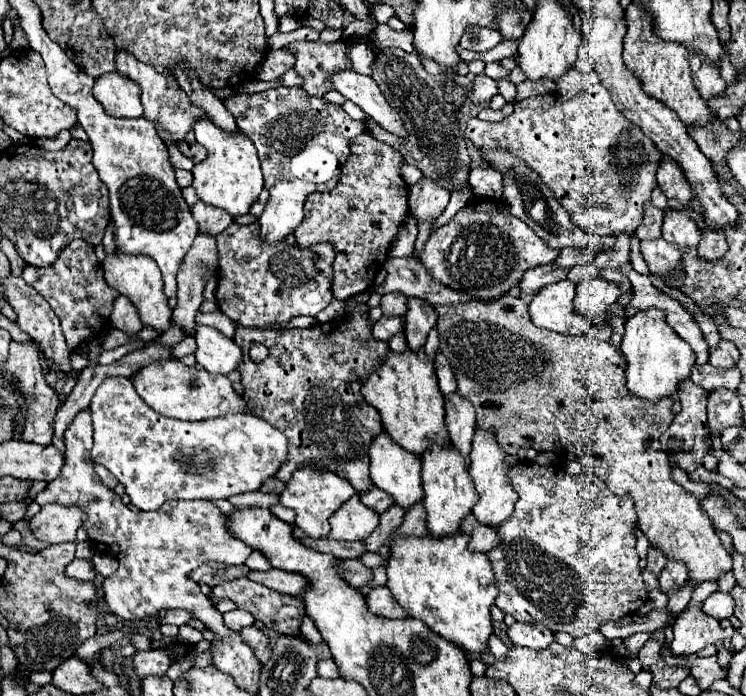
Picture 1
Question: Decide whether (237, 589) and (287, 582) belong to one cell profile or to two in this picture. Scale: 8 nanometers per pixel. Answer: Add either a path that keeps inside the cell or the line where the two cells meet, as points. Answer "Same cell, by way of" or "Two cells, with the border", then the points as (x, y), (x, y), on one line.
Two cells, with the border (246, 576), (246, 578), (253, 582), (263, 584), (265, 587), (276, 590), (276, 592), (299, 597)

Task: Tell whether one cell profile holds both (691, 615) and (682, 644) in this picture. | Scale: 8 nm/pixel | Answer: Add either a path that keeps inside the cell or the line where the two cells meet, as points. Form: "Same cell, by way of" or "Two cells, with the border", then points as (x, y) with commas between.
Same cell, by way of (682, 633)

